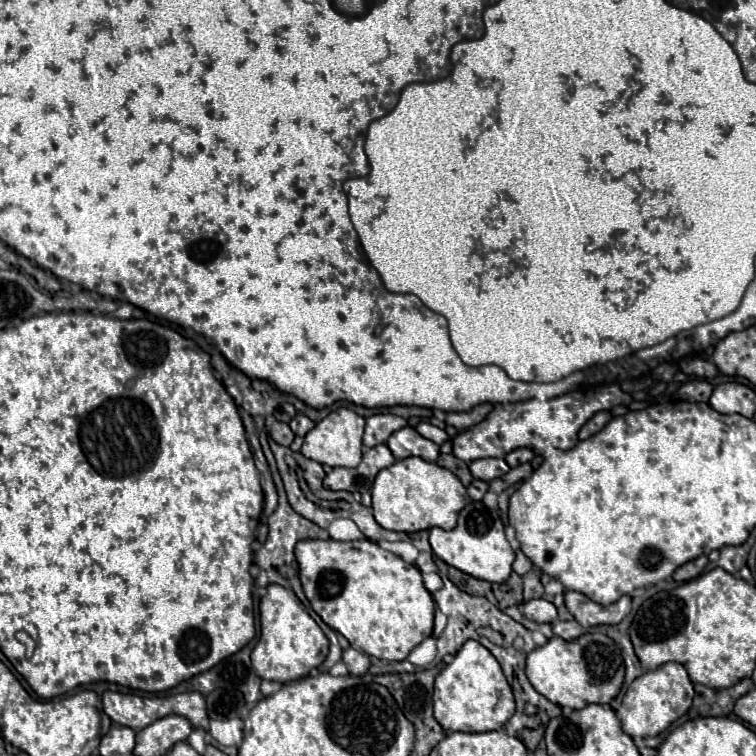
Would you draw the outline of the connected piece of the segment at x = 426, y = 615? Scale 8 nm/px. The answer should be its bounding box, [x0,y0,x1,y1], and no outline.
[295,539,435,661]

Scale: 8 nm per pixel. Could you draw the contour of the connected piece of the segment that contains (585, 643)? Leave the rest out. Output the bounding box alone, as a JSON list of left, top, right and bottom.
[525,633,625,709]

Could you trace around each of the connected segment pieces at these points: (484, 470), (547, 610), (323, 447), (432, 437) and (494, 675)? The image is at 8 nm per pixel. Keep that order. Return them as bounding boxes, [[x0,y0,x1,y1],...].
[[469,457,509,483],[523,599,557,623],[301,409,365,467],[417,423,449,445],[435,643,515,733]]

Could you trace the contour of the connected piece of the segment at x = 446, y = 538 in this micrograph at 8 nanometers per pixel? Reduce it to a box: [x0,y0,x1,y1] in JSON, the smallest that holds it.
[429,501,515,583]

